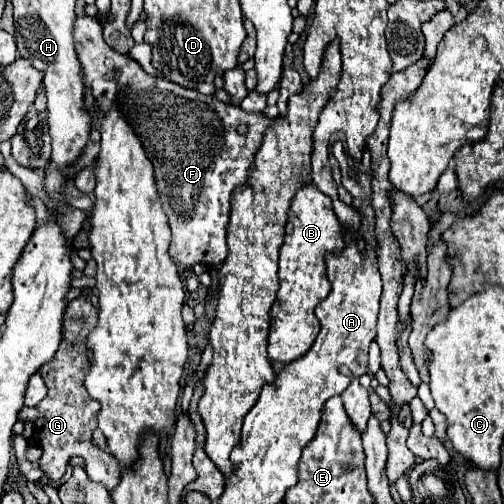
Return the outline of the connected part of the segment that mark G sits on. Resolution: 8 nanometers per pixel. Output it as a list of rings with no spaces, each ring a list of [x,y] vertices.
[[[84,295],[72,299],[66,305],[64,321],[62,321],[62,345],[58,347],[54,359],[40,367],[40,375],[48,387],[48,395],[36,407],[22,407],[18,419],[24,423],[26,421],[34,423],[32,437],[36,445],[42,449],[42,457],[38,463],[50,481],[58,481],[63,476],[67,461],[72,455],[78,455],[84,459],[84,469],[88,477],[106,485],[110,491],[120,481],[120,465],[110,453],[100,451],[92,443],[92,431],[96,429],[98,401],[90,399],[84,387],[86,371],[90,371],[86,335],[92,331],[96,321],[98,321],[98,311],[92,307],[92,303]]]

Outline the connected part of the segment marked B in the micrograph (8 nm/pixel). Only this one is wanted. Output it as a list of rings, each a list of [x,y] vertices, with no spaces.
[[[314,183],[304,185],[292,199],[286,221],[286,237],[280,247],[278,261],[278,279],[280,289],[276,293],[276,301],[270,309],[272,329],[268,333],[268,357],[272,361],[290,363],[302,357],[314,343],[320,323],[314,315],[316,305],[326,299],[330,293],[330,281],[326,277],[324,255],[330,251],[340,251],[344,247],[342,241],[342,225],[332,209],[332,199],[322,195]]]

